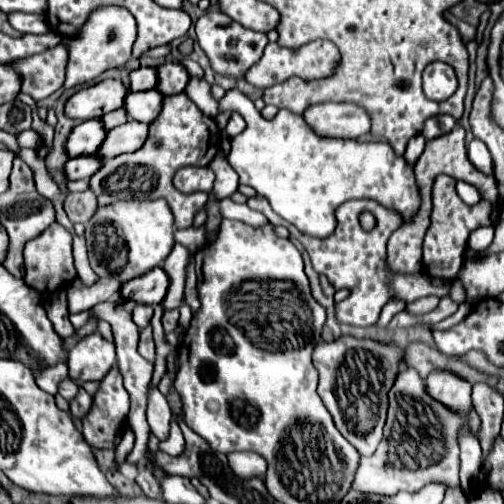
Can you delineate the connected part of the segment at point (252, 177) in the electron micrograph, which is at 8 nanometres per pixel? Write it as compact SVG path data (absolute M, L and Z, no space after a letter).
M238 89L226 93L220 99L220 111L238 111L244 121L246 129L232 139L232 149L228 153L228 163L240 177L240 185L250 185L258 191L258 195L266 197L272 209L286 219L288 223L296 225L302 233L312 237L328 237L336 227L334 211L342 203L350 199L372 199L386 209L398 211L404 223L410 223L412 217L418 213L422 205L420 189L414 177L414 167L406 163L402 155L396 155L388 143L382 141L356 141L356 139L336 139L336 137L320 137L316 135L310 125L306 125L304 117L280 109L274 119L264 119L254 103L242 95Z

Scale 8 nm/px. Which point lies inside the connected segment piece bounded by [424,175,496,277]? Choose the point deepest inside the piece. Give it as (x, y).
(452, 220)

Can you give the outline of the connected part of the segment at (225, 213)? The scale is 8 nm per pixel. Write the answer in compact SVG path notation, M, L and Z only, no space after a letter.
M229 197L220 203L220 212L223 218L242 221L255 226L255 220L251 220L251 210L247 205L235 204Z

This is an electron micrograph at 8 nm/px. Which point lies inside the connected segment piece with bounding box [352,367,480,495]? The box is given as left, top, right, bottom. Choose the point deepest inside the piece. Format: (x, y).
(412, 454)

